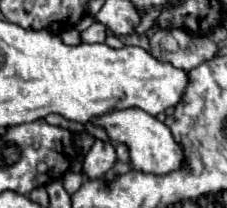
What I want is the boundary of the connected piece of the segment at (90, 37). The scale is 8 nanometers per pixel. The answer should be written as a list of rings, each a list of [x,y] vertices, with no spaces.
[[[94,21],[86,31],[80,33],[84,43],[104,43],[106,39],[106,25],[102,25],[100,21]]]

